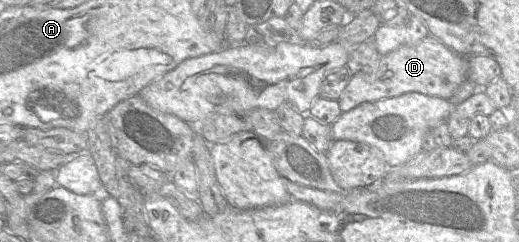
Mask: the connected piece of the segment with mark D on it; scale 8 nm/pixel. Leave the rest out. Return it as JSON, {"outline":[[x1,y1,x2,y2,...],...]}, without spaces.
{"outline":[[429,34,415,44,402,45,382,55,373,75,353,74,338,102,341,111,347,112,364,102,396,97,408,92,449,100,466,79,467,57,454,52]]}

